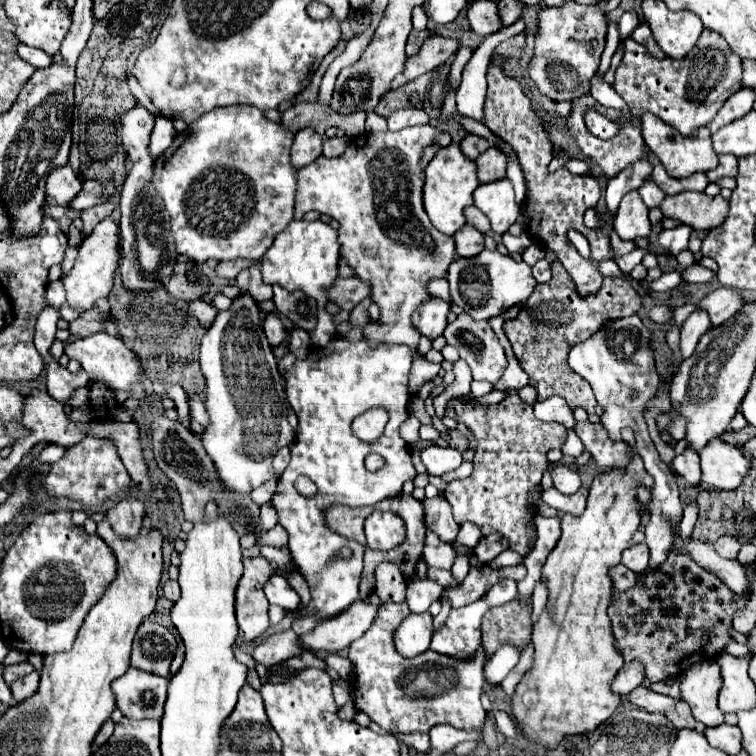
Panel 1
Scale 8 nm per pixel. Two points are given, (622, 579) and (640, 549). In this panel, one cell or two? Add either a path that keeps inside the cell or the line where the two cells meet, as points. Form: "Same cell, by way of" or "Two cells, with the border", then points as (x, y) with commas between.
Two cells, with the border (621, 563), (624, 564), (624, 567), (630, 568), (633, 572), (635, 572), (635, 574), (638, 575)

